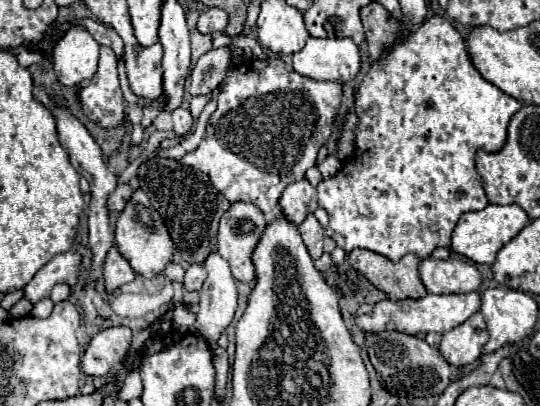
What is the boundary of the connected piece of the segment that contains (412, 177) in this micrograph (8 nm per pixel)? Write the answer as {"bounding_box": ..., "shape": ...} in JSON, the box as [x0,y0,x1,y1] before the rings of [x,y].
{"bounding_box":[316,16,522,260],"shape":[[[432,16],[428,20],[424,20],[424,24],[416,30],[410,32],[410,36],[398,44],[384,60],[374,62],[370,72],[366,74],[366,78],[362,80],[360,88],[356,90],[356,100],[354,100],[354,112],[360,118],[358,124],[358,134],[356,134],[356,150],[354,154],[342,162],[342,168],[338,170],[336,176],[322,180],[316,190],[318,190],[318,204],[320,208],[324,208],[330,216],[330,224],[326,228],[326,236],[334,238],[336,246],[340,246],[342,250],[350,252],[354,248],[368,248],[372,252],[378,252],[390,260],[400,260],[404,254],[412,252],[418,258],[428,258],[432,254],[434,248],[450,246],[450,234],[458,222],[458,218],[470,210],[484,210],[488,206],[486,194],[484,194],[484,186],[482,186],[482,178],[476,170],[476,150],[484,148],[486,152],[498,152],[504,142],[506,142],[506,126],[510,122],[510,118],[522,108],[522,102],[518,102],[516,98],[508,96],[506,92],[502,92],[500,88],[496,88],[494,84],[490,84],[488,80],[482,78],[482,74],[476,70],[476,66],[470,60],[468,54],[468,46],[466,40],[460,36],[460,32],[444,18],[444,16]]]}

